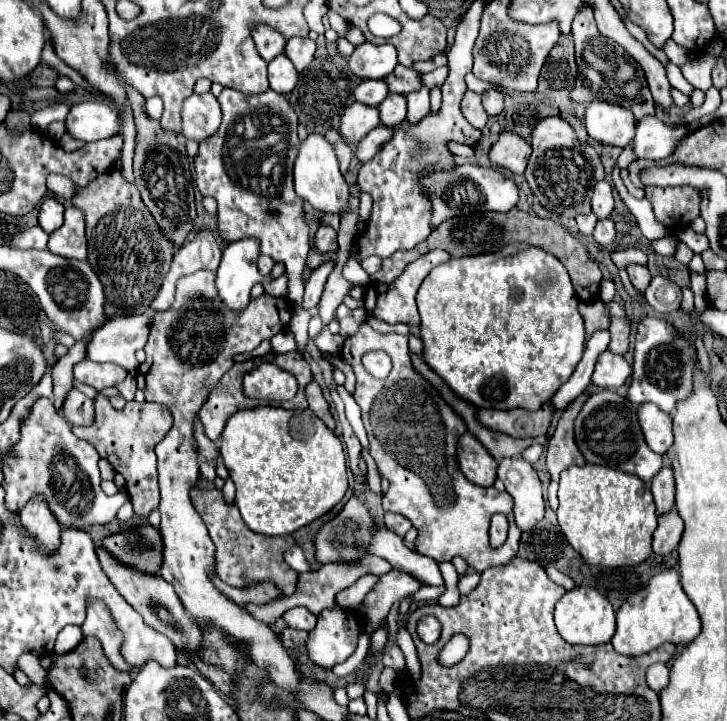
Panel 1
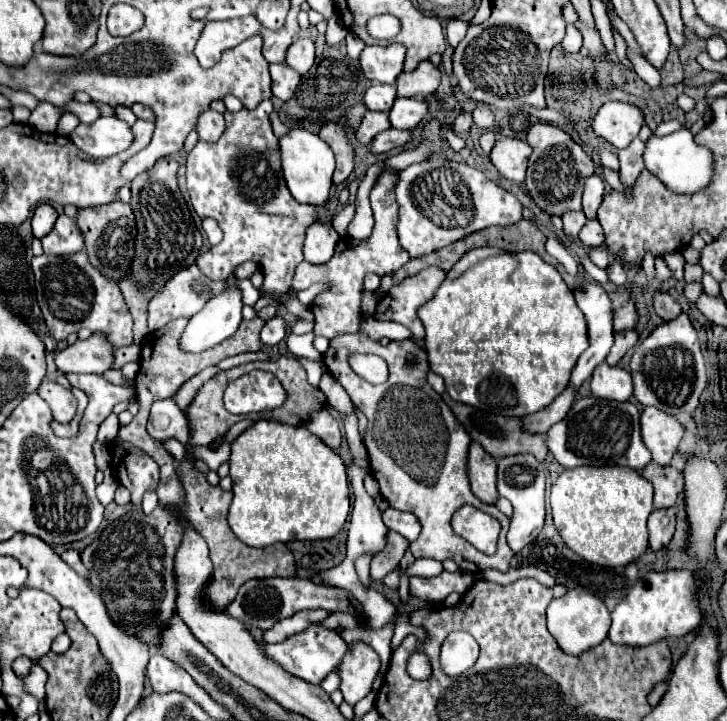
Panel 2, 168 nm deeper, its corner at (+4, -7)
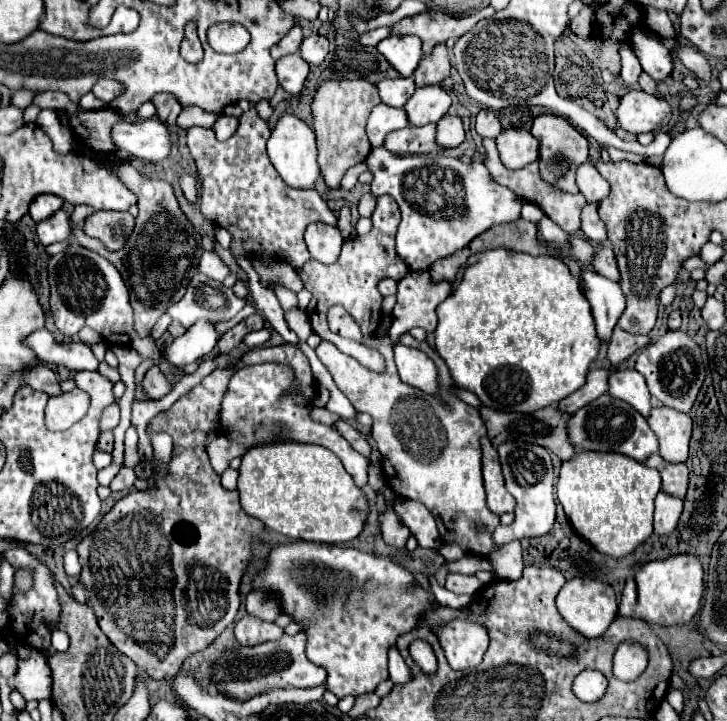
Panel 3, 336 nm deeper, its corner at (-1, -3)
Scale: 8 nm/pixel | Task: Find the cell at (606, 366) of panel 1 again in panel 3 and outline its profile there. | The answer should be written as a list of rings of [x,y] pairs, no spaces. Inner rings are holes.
[[[615,368],[609,374],[609,394],[623,402],[629,402],[645,418],[651,412],[651,396],[645,386],[645,378],[637,370]]]

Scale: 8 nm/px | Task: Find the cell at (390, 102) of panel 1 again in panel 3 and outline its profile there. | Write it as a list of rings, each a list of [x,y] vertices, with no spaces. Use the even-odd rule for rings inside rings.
[[[423,86],[405,104],[405,112],[411,126],[425,126],[429,122],[439,122],[451,106],[451,96],[441,86]]]

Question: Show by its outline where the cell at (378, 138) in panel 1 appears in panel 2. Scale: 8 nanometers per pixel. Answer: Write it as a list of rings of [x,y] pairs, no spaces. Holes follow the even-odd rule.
[[[390,128],[390,130],[384,130],[380,132],[372,144],[370,144],[370,150],[374,154],[386,154],[394,148],[400,148],[404,144],[408,144],[412,140],[412,132],[402,132],[402,130],[396,130],[396,128]]]

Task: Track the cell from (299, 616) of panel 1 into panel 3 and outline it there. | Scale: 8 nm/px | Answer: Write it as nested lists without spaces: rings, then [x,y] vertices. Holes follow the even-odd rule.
[[[245,616],[235,624],[235,636],[243,646],[257,646],[263,642],[279,640],[283,636],[283,628],[257,620],[253,616]]]

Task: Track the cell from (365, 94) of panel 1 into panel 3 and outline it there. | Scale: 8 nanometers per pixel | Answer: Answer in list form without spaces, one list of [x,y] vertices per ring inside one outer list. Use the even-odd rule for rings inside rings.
[[[385,78],[377,84],[377,88],[379,88],[379,98],[383,104],[403,108],[405,102],[415,92],[415,82],[413,78],[393,78],[393,80]]]

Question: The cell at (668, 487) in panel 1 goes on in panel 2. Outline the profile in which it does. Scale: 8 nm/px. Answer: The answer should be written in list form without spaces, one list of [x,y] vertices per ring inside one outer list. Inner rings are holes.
[[[648,464],[642,474],[654,484],[654,508],[670,508],[676,506],[678,500],[678,480],[680,472],[672,466]]]

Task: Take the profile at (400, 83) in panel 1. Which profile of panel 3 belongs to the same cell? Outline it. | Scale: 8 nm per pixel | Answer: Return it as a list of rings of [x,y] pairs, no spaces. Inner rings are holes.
[[[439,44],[437,48],[433,48],[433,54],[423,56],[423,60],[419,62],[413,78],[417,86],[435,86],[441,84],[447,76],[449,76],[449,52],[445,48],[445,44]]]

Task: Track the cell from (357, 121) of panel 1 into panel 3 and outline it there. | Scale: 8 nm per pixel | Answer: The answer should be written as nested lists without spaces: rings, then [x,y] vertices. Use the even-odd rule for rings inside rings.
[[[385,104],[375,106],[369,120],[367,120],[367,136],[369,136],[371,146],[373,148],[381,146],[389,132],[401,130],[407,124],[409,122],[407,122],[407,116],[405,116],[403,108],[389,108]]]

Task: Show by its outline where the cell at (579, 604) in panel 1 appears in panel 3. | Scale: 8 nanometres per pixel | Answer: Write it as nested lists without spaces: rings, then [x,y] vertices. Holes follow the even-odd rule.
[[[573,578],[569,580],[561,592],[557,594],[557,610],[561,618],[577,630],[585,638],[599,638],[605,634],[609,624],[617,616],[617,598],[611,586],[599,582],[599,580],[583,580],[583,578]]]

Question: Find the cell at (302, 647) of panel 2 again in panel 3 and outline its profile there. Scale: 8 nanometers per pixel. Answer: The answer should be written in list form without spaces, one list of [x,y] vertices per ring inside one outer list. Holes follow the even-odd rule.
[[[299,632],[295,636],[285,634],[281,640],[265,642],[261,646],[229,648],[223,654],[223,658],[217,662],[213,682],[217,684],[219,692],[223,692],[225,696],[231,696],[231,698],[239,698],[239,700],[249,700],[271,688],[319,686],[325,682],[327,672],[325,672],[325,668],[309,662],[309,658],[305,654],[305,646],[307,646],[307,634]]]

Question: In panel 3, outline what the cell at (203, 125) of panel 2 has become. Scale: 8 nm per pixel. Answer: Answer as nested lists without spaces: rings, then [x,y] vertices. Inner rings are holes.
[[[219,116],[217,122],[213,124],[213,132],[217,136],[217,140],[227,140],[233,136],[233,132],[237,130],[237,118],[235,116]]]

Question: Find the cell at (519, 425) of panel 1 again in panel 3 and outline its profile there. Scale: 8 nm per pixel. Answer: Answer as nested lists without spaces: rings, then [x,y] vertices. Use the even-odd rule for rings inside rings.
[[[589,370],[585,384],[579,390],[575,390],[571,396],[563,398],[557,404],[557,408],[565,414],[573,414],[577,412],[577,408],[583,408],[585,404],[593,402],[597,396],[607,392],[607,376],[609,376],[607,370]]]

